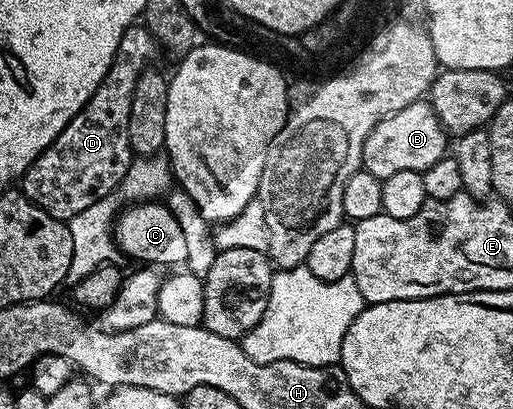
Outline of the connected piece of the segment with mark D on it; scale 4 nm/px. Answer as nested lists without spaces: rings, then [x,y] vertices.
[[[144,25],[128,27],[123,33],[123,41],[119,41],[119,49],[111,61],[111,69],[107,69],[107,77],[95,89],[95,93],[79,109],[77,116],[67,124],[51,141],[51,145],[39,158],[33,162],[19,180],[19,189],[39,209],[43,209],[51,217],[62,221],[74,219],[87,205],[95,205],[103,197],[114,194],[117,187],[123,181],[127,169],[134,161],[133,150],[129,148],[129,134],[127,133],[127,121],[131,117],[131,97],[135,93],[135,81],[150,66],[153,58],[159,55],[159,48],[153,34]]]

